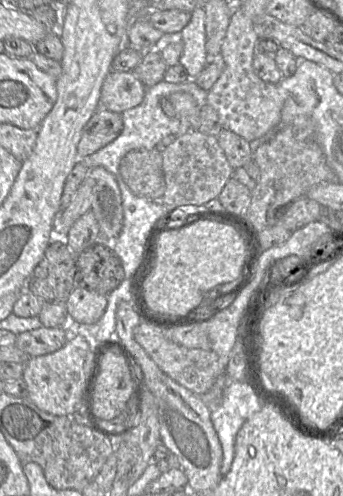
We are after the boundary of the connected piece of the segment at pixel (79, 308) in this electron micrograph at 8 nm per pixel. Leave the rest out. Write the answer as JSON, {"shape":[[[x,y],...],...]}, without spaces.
{"shape":[[[75,287],[66,300],[69,321],[76,326],[89,326],[104,315],[108,296],[86,288]]]}

